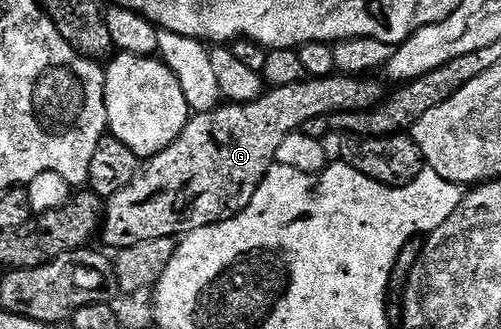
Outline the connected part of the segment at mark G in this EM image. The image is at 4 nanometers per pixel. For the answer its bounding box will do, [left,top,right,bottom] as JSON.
[99,75,387,251]

